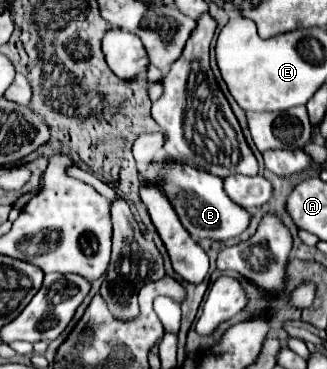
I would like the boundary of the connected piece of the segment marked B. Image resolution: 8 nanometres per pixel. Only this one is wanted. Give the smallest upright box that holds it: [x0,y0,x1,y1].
[140,160,252,240]

